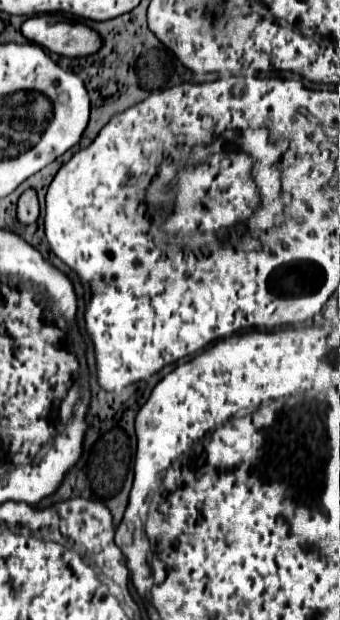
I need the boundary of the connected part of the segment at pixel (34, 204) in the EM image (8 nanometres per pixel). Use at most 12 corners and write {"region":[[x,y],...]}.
{"region":[[27,189],[19,197],[17,217],[23,225],[39,217],[37,191]]}

